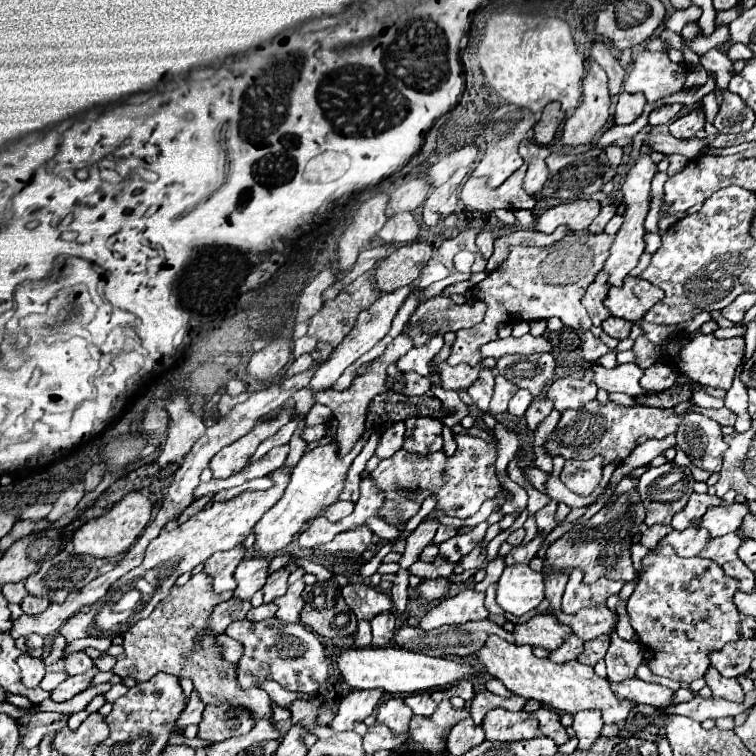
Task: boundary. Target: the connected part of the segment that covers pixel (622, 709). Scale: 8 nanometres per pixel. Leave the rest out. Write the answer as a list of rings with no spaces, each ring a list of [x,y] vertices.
[[[492,635],[476,657],[484,663],[488,673],[500,679],[506,685],[506,689],[510,689],[514,695],[520,695],[524,699],[536,699],[558,713],[566,711],[574,715],[578,711],[598,709],[602,713],[604,723],[612,725],[618,721],[626,721],[630,711],[636,707],[636,703],[632,701],[620,701],[610,689],[610,681],[598,677],[590,665],[582,665],[580,661],[558,665],[548,659],[538,659],[534,657],[530,645],[514,645]]]

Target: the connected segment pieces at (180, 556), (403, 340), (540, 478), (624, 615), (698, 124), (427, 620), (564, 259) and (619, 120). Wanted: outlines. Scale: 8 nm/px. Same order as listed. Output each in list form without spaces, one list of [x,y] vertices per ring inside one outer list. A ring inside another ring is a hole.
[[[282,465],[280,469],[268,473],[266,477],[274,483],[270,489],[266,491],[244,491],[240,495],[236,495],[234,499],[230,501],[224,501],[224,503],[214,503],[212,507],[208,509],[202,509],[200,513],[196,513],[194,517],[190,517],[186,523],[178,525],[174,531],[166,531],[162,529],[160,535],[148,545],[146,549],[146,555],[144,555],[144,561],[142,565],[138,565],[136,569],[132,569],[130,573],[126,573],[124,577],[120,577],[114,587],[120,587],[136,577],[142,577],[148,569],[162,569],[162,571],[168,571],[168,577],[162,581],[160,589],[156,591],[156,595],[150,599],[150,607],[158,605],[158,601],[162,601],[164,597],[168,597],[168,591],[170,587],[174,585],[176,577],[182,575],[182,573],[190,573],[196,565],[204,563],[210,555],[214,555],[216,551],[228,551],[228,549],[234,549],[236,545],[244,543],[244,539],[250,535],[252,527],[256,525],[256,521],[272,507],[276,505],[282,495],[284,495],[284,489],[288,485],[288,477],[292,473],[292,467],[286,467]]]
[[[400,333],[400,335],[386,347],[386,351],[372,363],[372,371],[366,373],[366,375],[362,375],[362,377],[356,377],[346,391],[338,393],[338,391],[328,389],[326,393],[318,393],[318,397],[314,397],[314,401],[324,403],[324,405],[330,405],[330,409],[334,409],[334,417],[336,417],[338,423],[340,423],[340,425],[338,425],[338,433],[336,433],[336,447],[338,447],[338,453],[340,453],[340,455],[346,455],[346,453],[354,447],[354,443],[366,433],[366,413],[368,413],[368,407],[370,407],[372,399],[374,399],[376,395],[384,393],[384,391],[388,391],[388,389],[386,389],[386,379],[388,379],[386,367],[392,365],[392,363],[396,363],[408,349],[412,349],[412,341],[410,341],[410,337],[408,337],[406,333]]]
[[[524,466],[521,467],[523,470],[525,476],[528,478],[529,482],[540,492],[546,493],[545,492],[545,483],[546,483],[546,478],[547,478],[547,473],[540,471],[539,468],[537,467],[529,467],[529,466]]]
[[[619,601],[617,603],[616,612],[619,615],[619,621],[616,627],[617,634],[625,641],[633,640],[635,632],[630,625],[630,619],[626,610],[627,602]]]
[[[692,111],[684,117],[678,117],[674,123],[670,123],[670,135],[678,139],[692,139],[698,131],[704,129],[704,113],[702,111]]]
[[[464,589],[458,595],[444,599],[434,609],[430,609],[418,623],[418,629],[430,631],[442,625],[460,625],[466,621],[482,621],[486,617],[488,617],[488,611],[484,607],[484,593],[478,593],[474,589]]]
[[[582,231],[566,235],[562,241],[550,247],[510,247],[508,259],[498,269],[488,273],[484,281],[474,285],[474,299],[486,303],[486,315],[482,323],[456,331],[448,365],[476,365],[478,361],[482,361],[478,349],[480,345],[498,337],[500,323],[512,325],[518,321],[558,317],[570,329],[590,329],[592,321],[582,305],[582,297],[610,257],[612,239],[614,237],[608,233],[592,235],[588,231]]]
[[[620,93],[616,109],[614,109],[614,123],[616,125],[628,125],[636,121],[644,111],[646,99],[642,93]]]

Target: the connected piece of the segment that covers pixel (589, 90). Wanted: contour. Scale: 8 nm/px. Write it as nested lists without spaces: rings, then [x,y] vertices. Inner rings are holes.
[[[590,61],[590,71],[582,81],[584,97],[578,109],[566,119],[562,129],[562,143],[566,147],[586,145],[602,129],[610,115],[610,95],[606,87],[606,73],[596,63]]]

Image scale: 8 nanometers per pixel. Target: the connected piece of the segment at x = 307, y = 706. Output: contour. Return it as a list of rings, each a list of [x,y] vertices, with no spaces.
[[[296,699],[288,709],[292,711],[292,723],[302,723],[302,725],[314,723],[314,717],[318,713],[318,705],[306,699]]]

